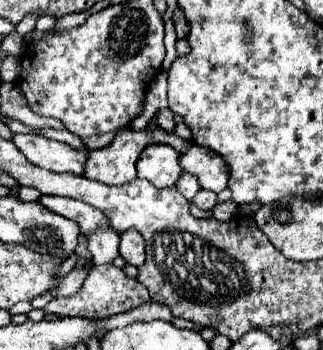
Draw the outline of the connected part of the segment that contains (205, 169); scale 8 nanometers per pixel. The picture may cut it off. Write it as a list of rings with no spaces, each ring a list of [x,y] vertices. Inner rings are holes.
[[[190,143],[180,153],[180,165],[184,171],[192,173],[200,187],[220,193],[228,185],[228,165],[208,147]]]

